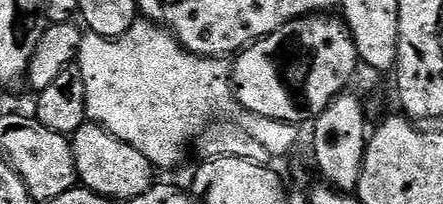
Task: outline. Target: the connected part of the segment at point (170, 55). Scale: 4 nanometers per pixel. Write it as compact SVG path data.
M136 21L124 35L116 39L106 39L100 35L90 33L84 34L77 65L81 69L81 77L85 77L85 105L87 106L88 120L92 123L96 123L98 127L105 128L113 137L125 141L125 145L133 145L133 149L137 149L137 153L144 155L151 163L151 166L156 169L177 166L178 163L186 157L187 146L190 148L199 136L207 131L216 121L226 120L228 117L231 117L229 115L237 111L235 89L231 86L232 64L223 57L195 55L191 51L186 51L186 49L175 40L175 36L171 34L168 28L160 27L157 23Z

